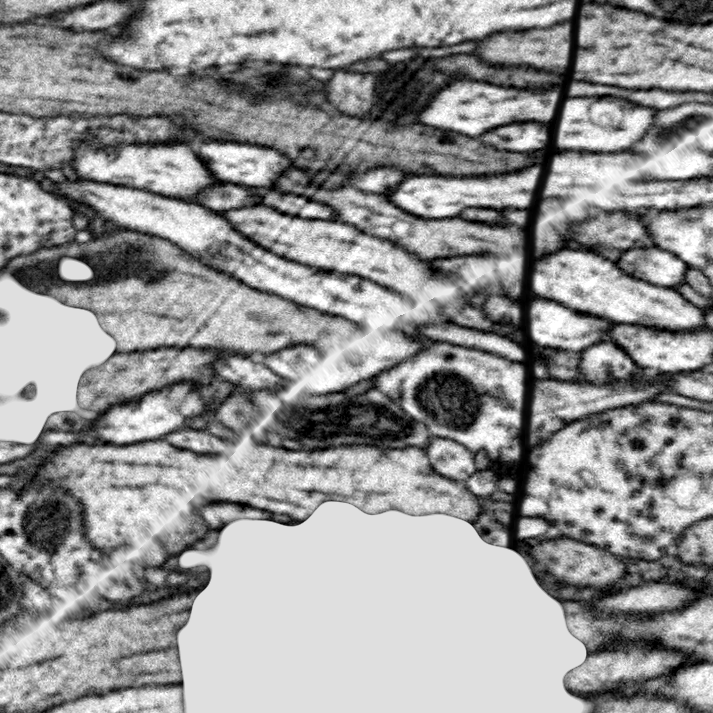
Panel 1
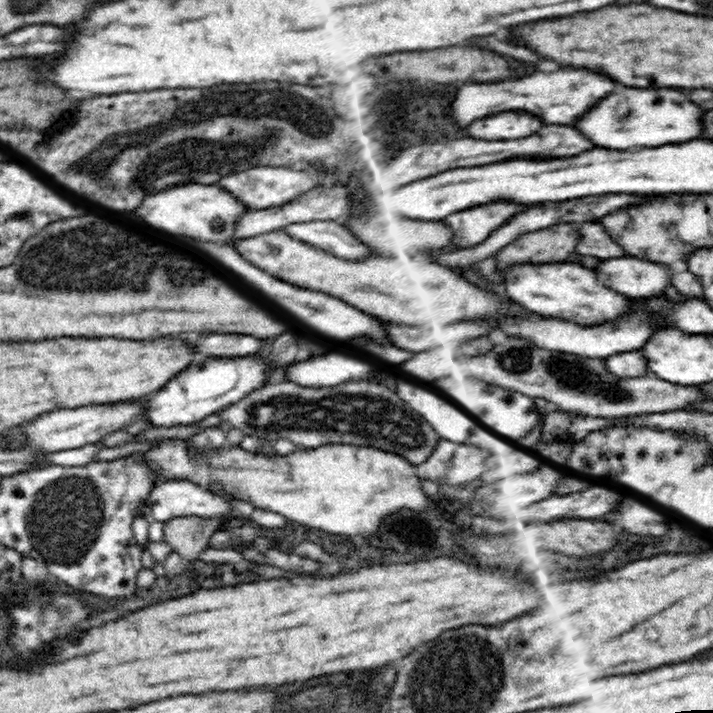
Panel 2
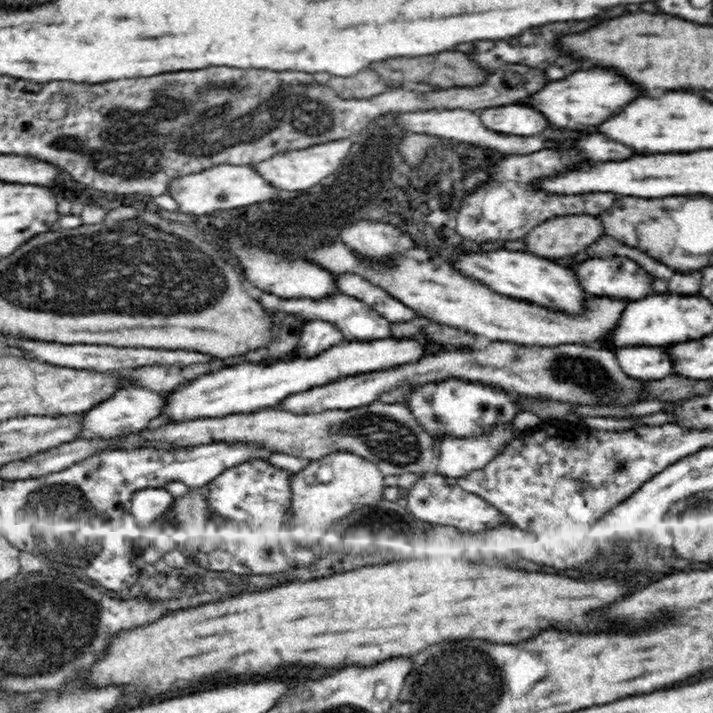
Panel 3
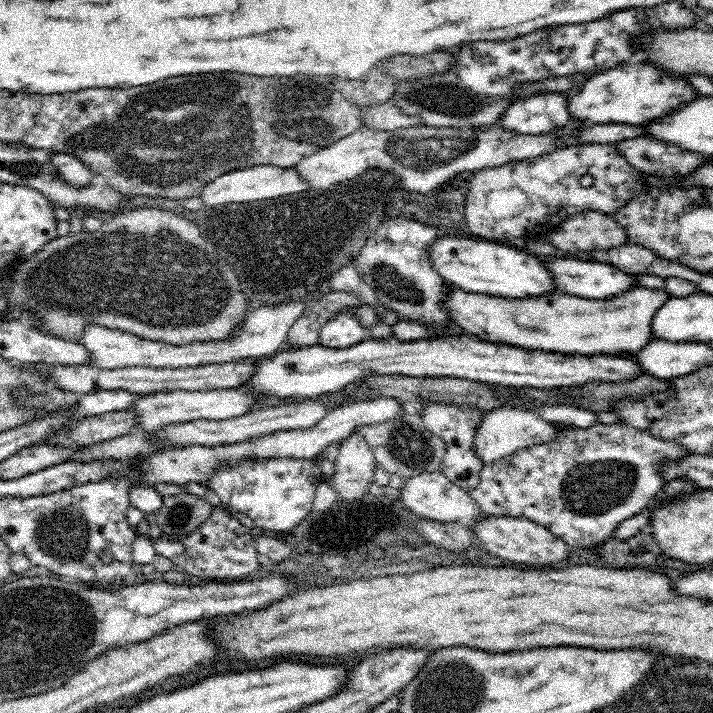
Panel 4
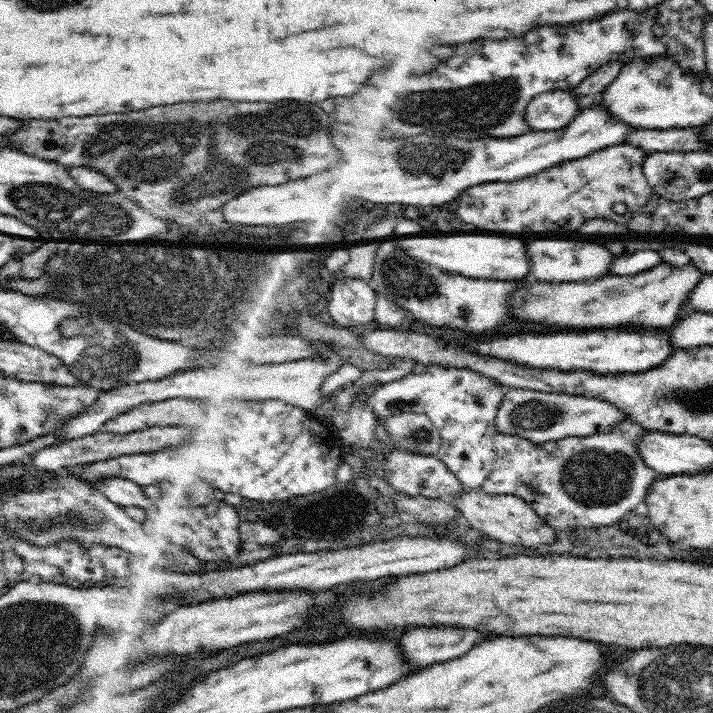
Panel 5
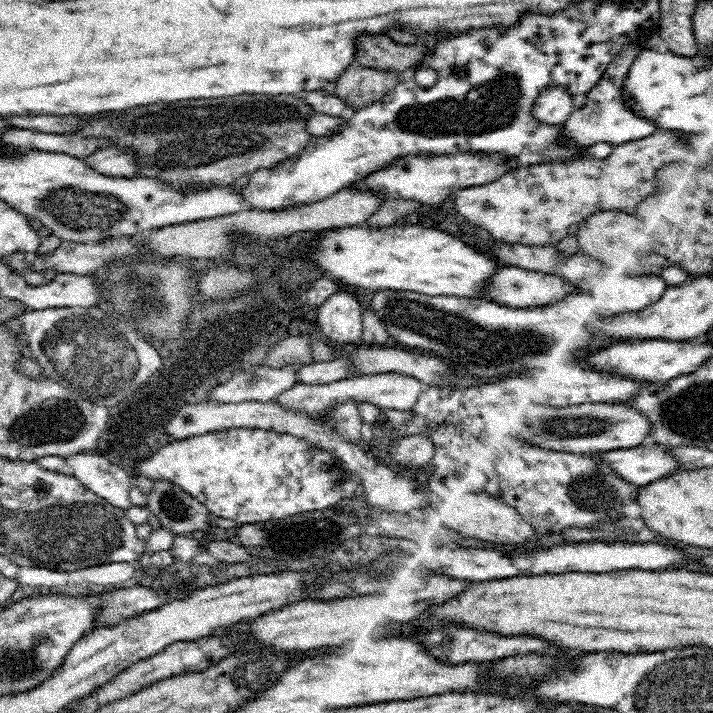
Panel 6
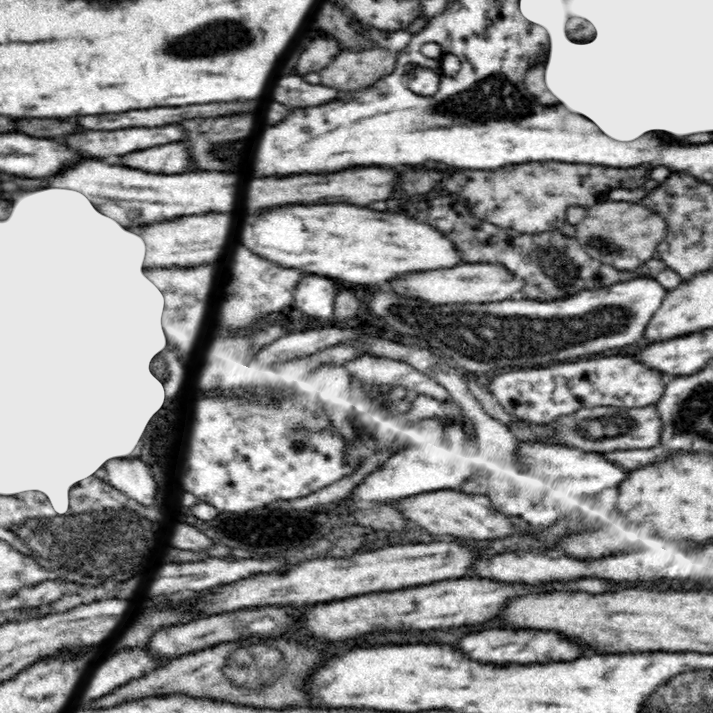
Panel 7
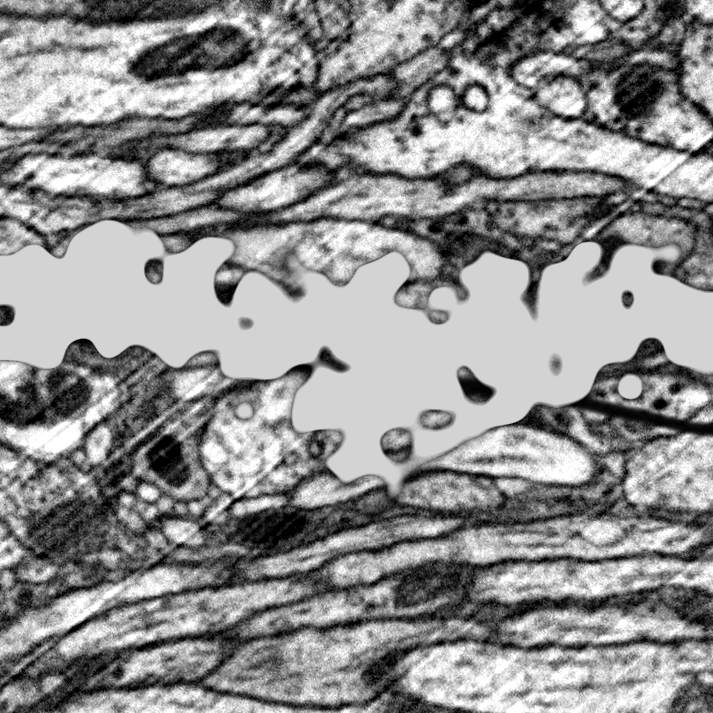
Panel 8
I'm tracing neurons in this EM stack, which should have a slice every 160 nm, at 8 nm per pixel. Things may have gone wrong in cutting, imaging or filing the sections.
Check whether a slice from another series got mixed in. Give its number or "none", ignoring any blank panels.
none

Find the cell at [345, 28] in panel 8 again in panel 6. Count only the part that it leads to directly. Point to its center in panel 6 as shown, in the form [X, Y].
[375, 51]

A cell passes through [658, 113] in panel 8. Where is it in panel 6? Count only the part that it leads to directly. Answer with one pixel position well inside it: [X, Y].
[606, 118]

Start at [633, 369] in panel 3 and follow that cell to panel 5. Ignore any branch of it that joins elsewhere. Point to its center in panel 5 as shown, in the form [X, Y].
[699, 329]

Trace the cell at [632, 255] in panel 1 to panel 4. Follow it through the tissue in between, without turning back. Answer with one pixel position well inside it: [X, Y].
[592, 280]

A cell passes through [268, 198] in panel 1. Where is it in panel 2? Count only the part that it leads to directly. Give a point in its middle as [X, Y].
[332, 237]

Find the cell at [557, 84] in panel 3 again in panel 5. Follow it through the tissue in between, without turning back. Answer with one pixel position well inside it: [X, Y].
[650, 94]

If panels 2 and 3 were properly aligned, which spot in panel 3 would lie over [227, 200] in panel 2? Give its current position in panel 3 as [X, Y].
[226, 174]

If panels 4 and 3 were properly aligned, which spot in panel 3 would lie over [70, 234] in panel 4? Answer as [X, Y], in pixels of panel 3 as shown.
[62, 234]

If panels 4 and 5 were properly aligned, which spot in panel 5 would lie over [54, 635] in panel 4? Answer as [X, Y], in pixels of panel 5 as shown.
[51, 638]

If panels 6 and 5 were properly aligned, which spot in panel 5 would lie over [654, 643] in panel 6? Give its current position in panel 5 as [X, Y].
[654, 637]

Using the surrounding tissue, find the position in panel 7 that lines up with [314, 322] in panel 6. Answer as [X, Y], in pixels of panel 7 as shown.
[289, 307]

